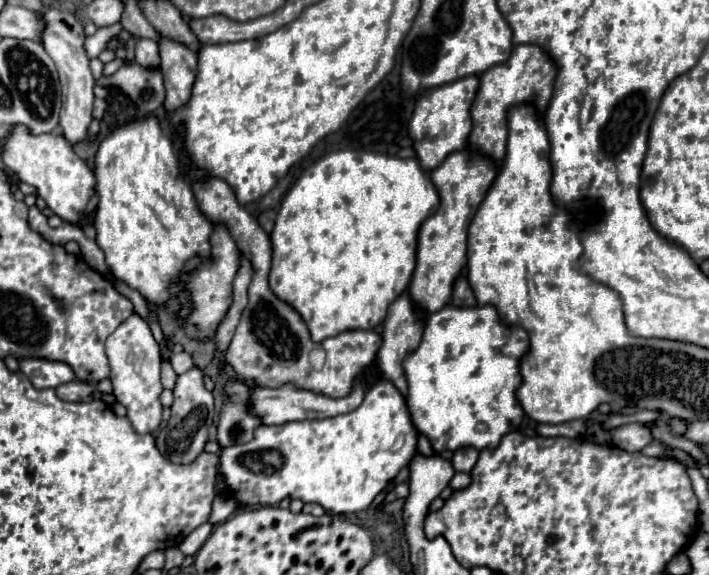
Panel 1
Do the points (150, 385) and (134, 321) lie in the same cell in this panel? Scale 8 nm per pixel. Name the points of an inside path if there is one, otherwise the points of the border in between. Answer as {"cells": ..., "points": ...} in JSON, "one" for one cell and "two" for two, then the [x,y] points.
{"cells":"one","points":[[149,358]]}

